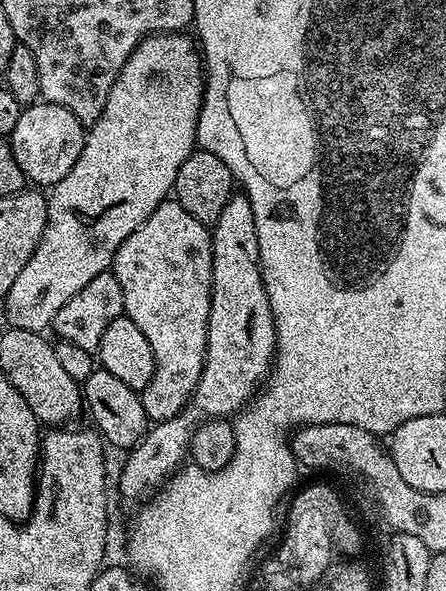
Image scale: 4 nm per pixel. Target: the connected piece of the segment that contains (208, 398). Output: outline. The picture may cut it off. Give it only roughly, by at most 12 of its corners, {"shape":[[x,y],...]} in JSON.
{"shape":[[234,192],[211,227],[213,290],[193,400],[121,469],[144,503],[186,464],[202,420],[262,388],[277,332],[255,211]]}

